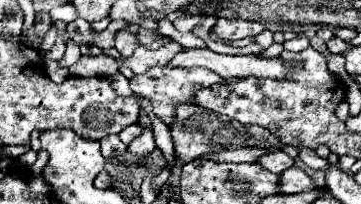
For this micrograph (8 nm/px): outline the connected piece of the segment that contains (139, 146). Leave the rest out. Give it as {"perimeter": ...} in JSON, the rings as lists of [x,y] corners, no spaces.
{"perimeter":[[[144,127],[142,133],[140,133],[140,137],[136,137],[136,139],[128,145],[130,153],[134,153],[134,155],[148,155],[148,153],[154,151],[154,147],[156,147],[154,135],[150,133],[148,127]]]}

